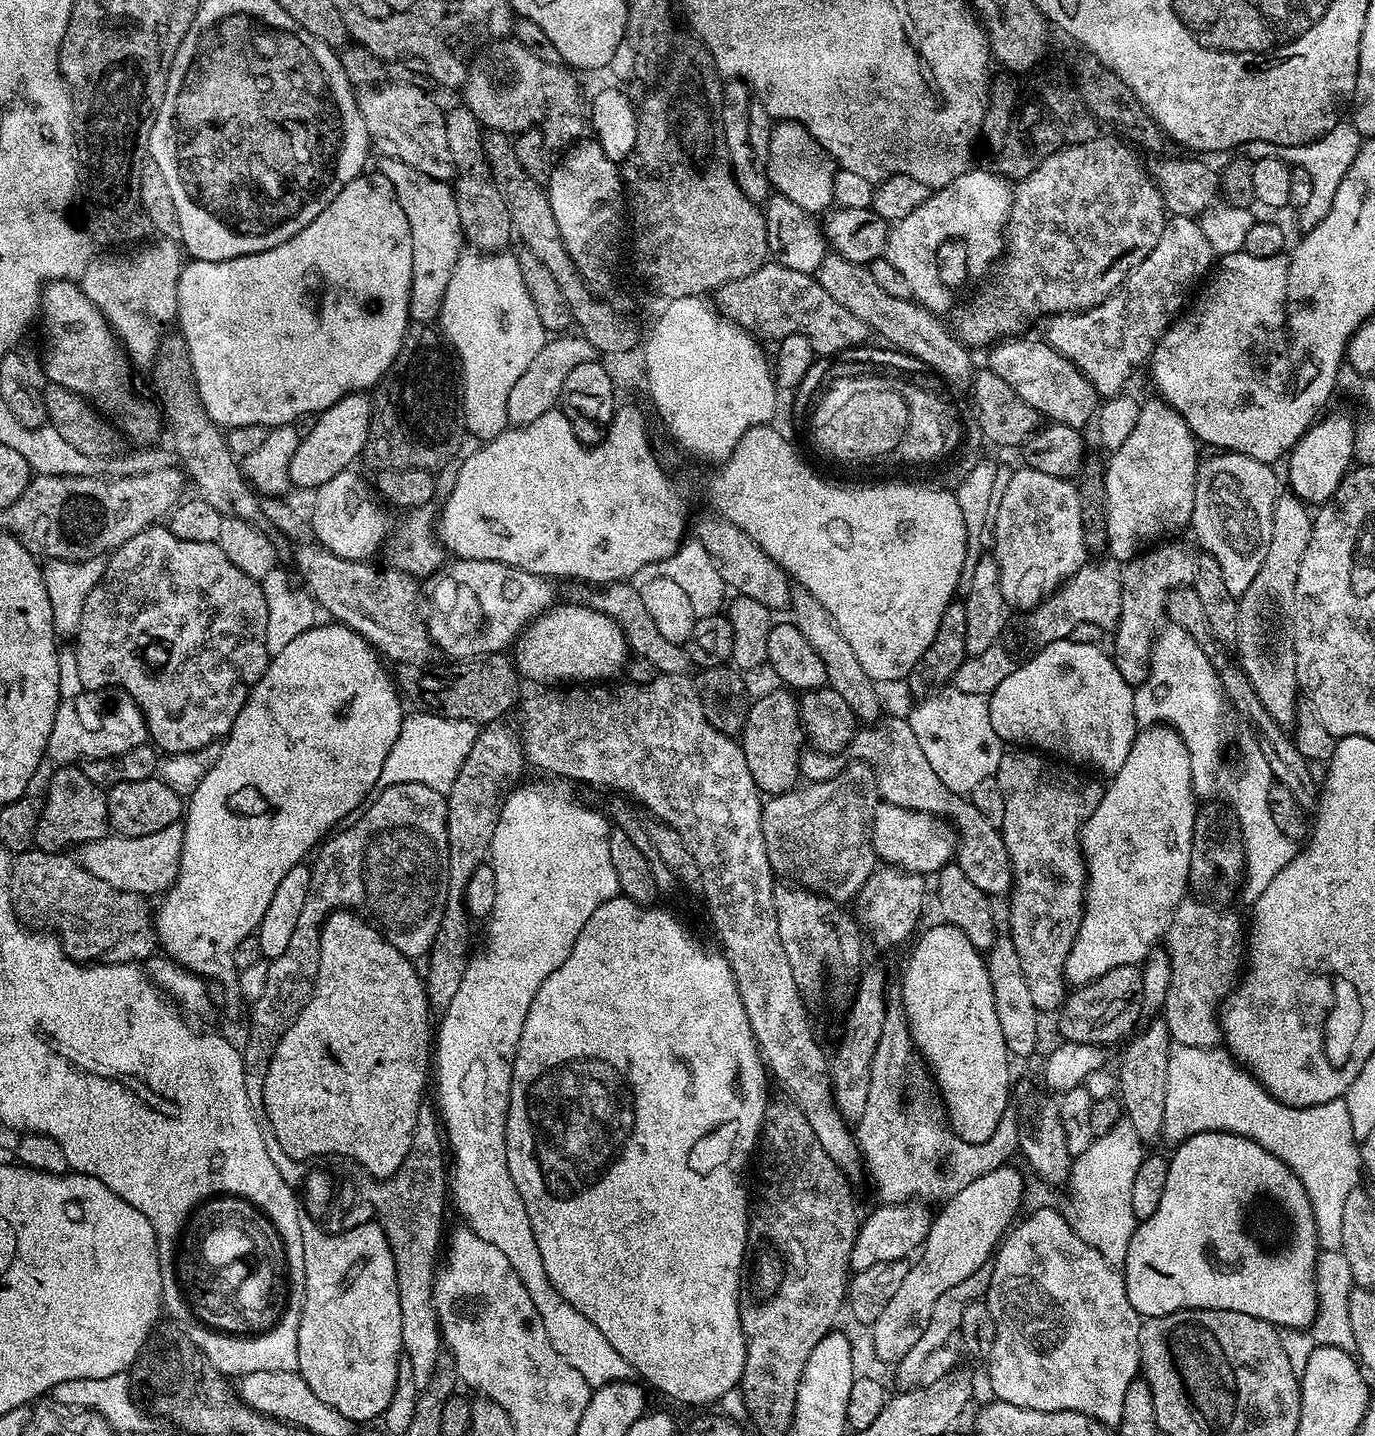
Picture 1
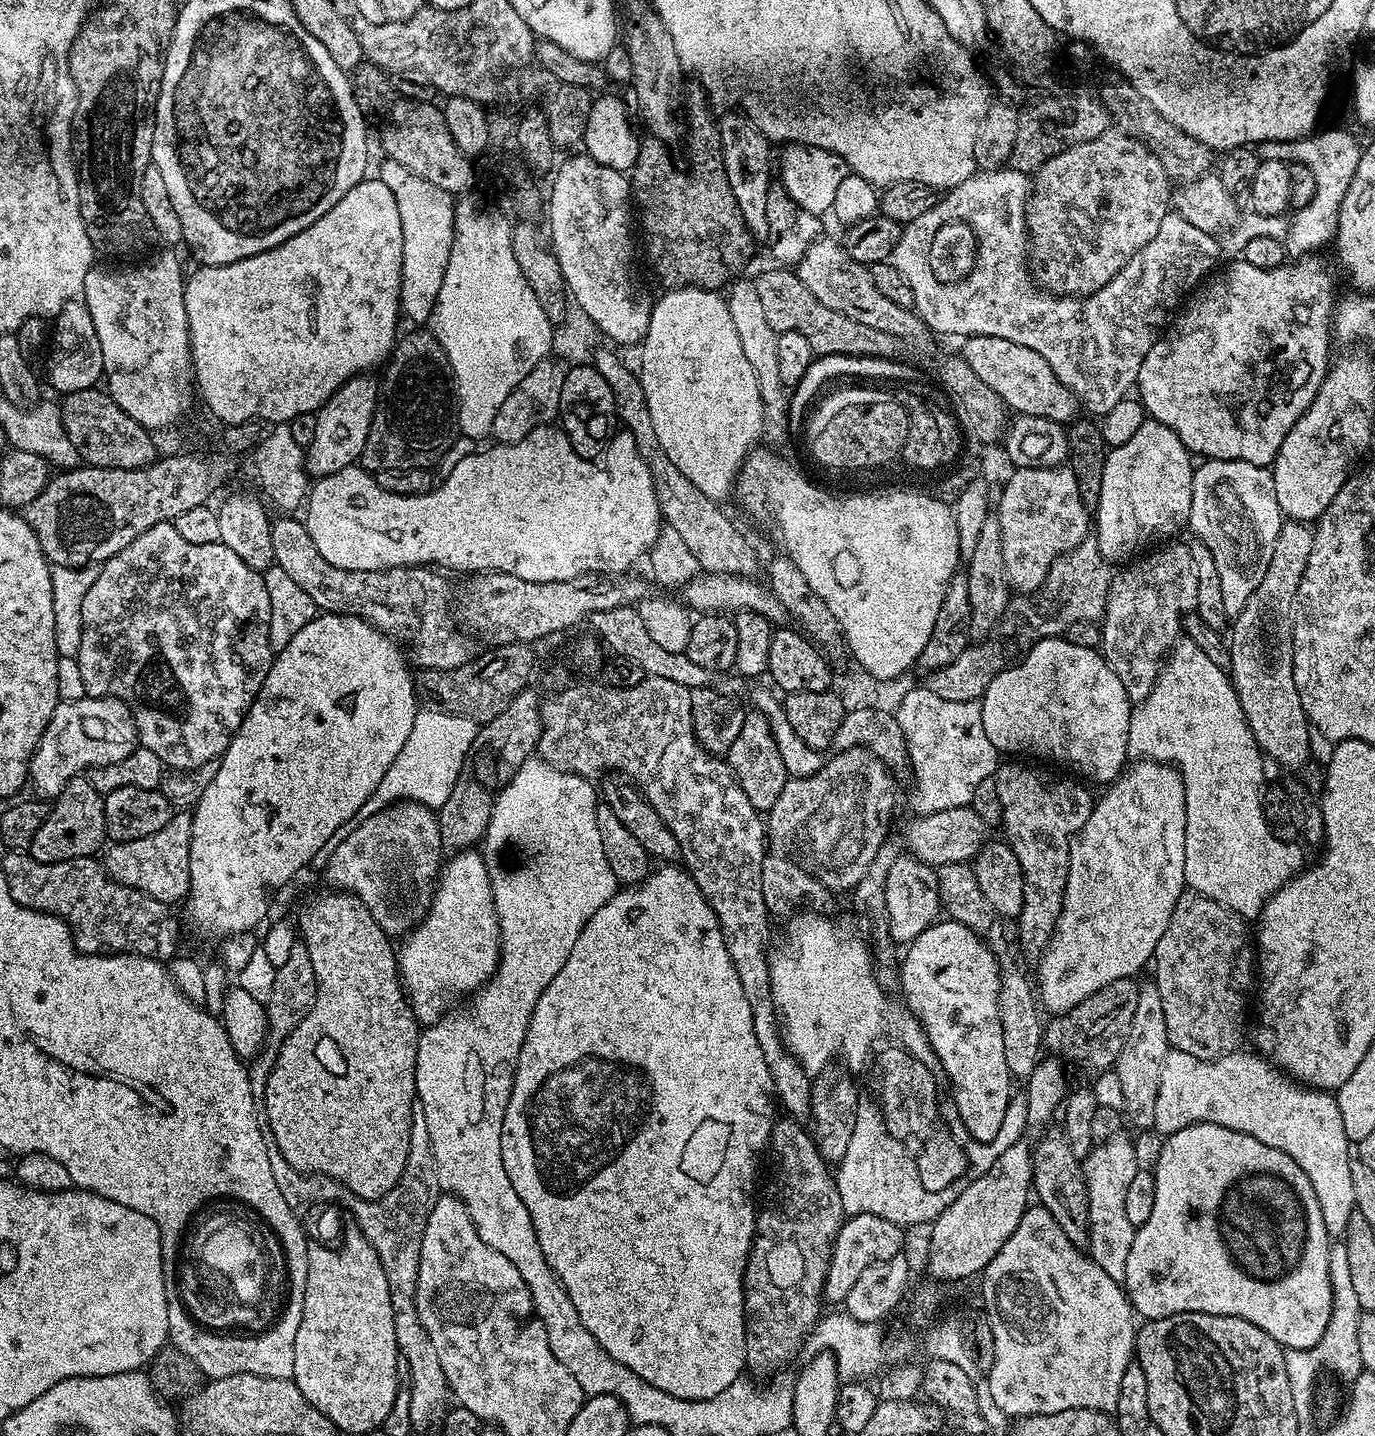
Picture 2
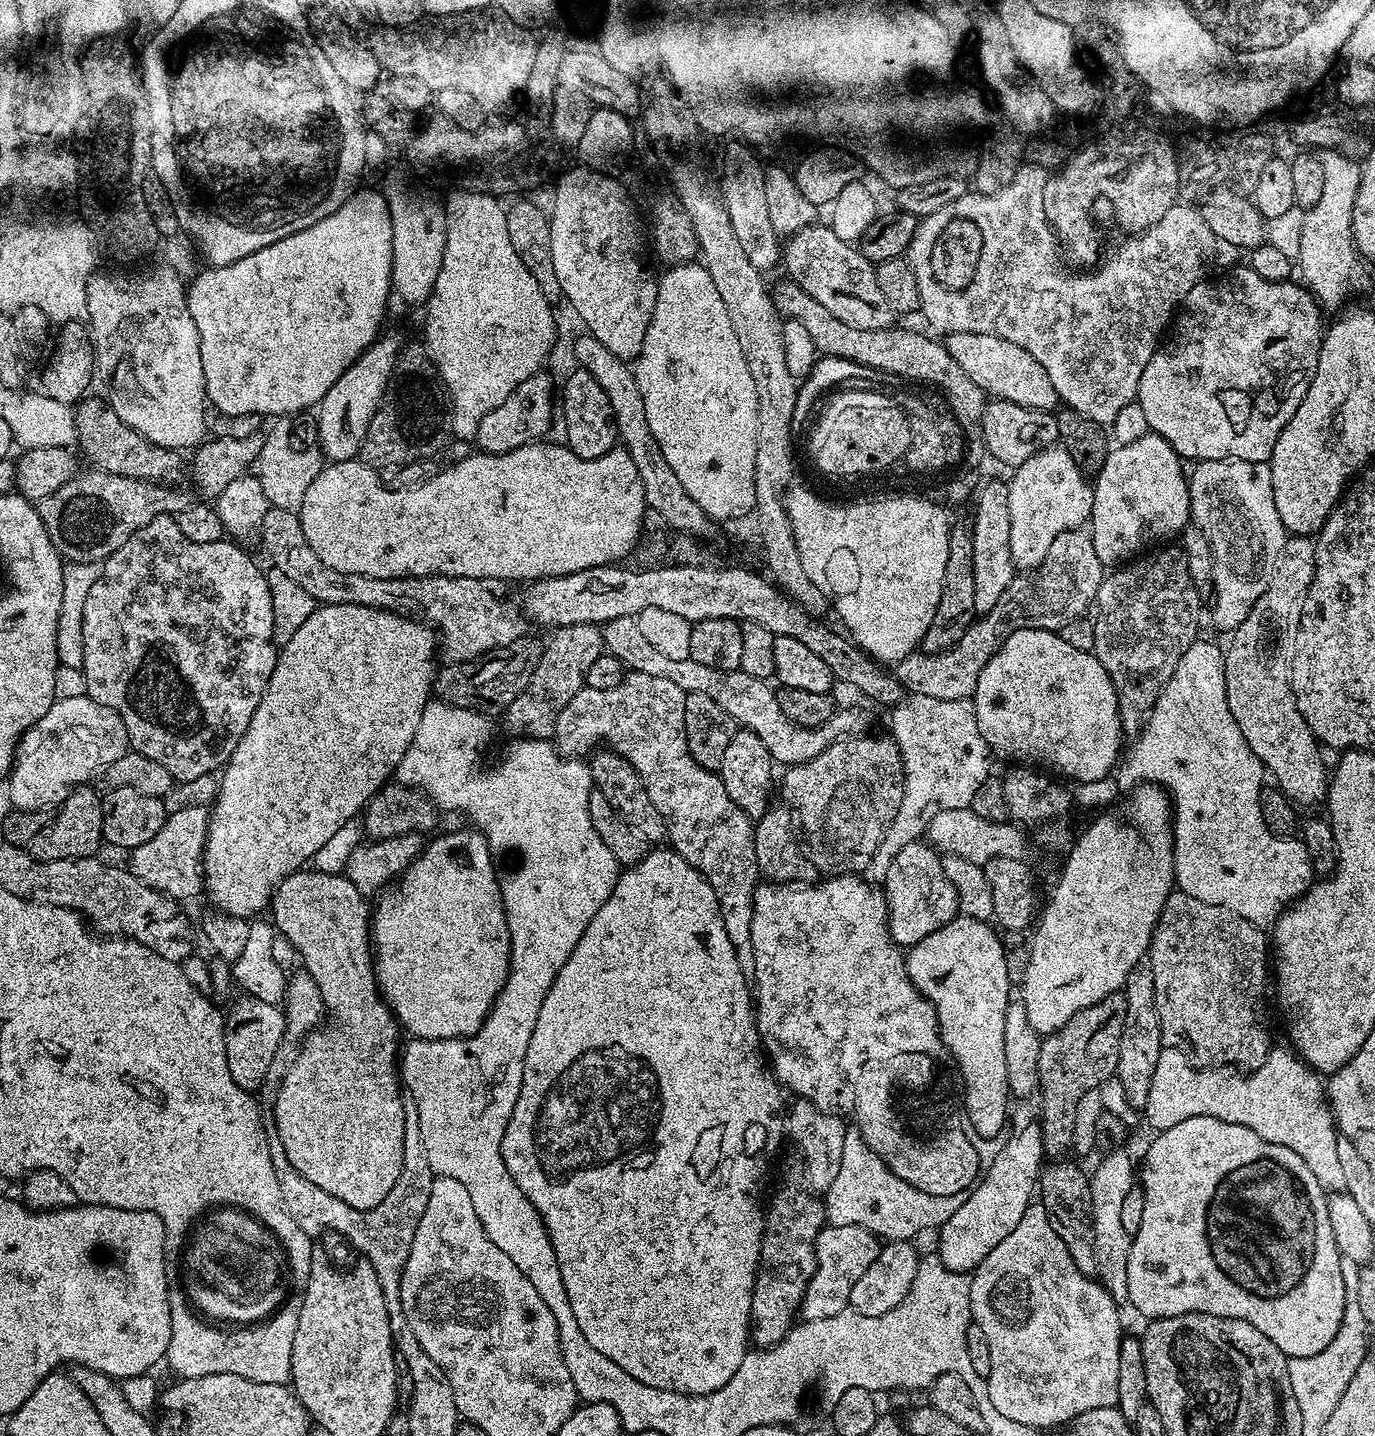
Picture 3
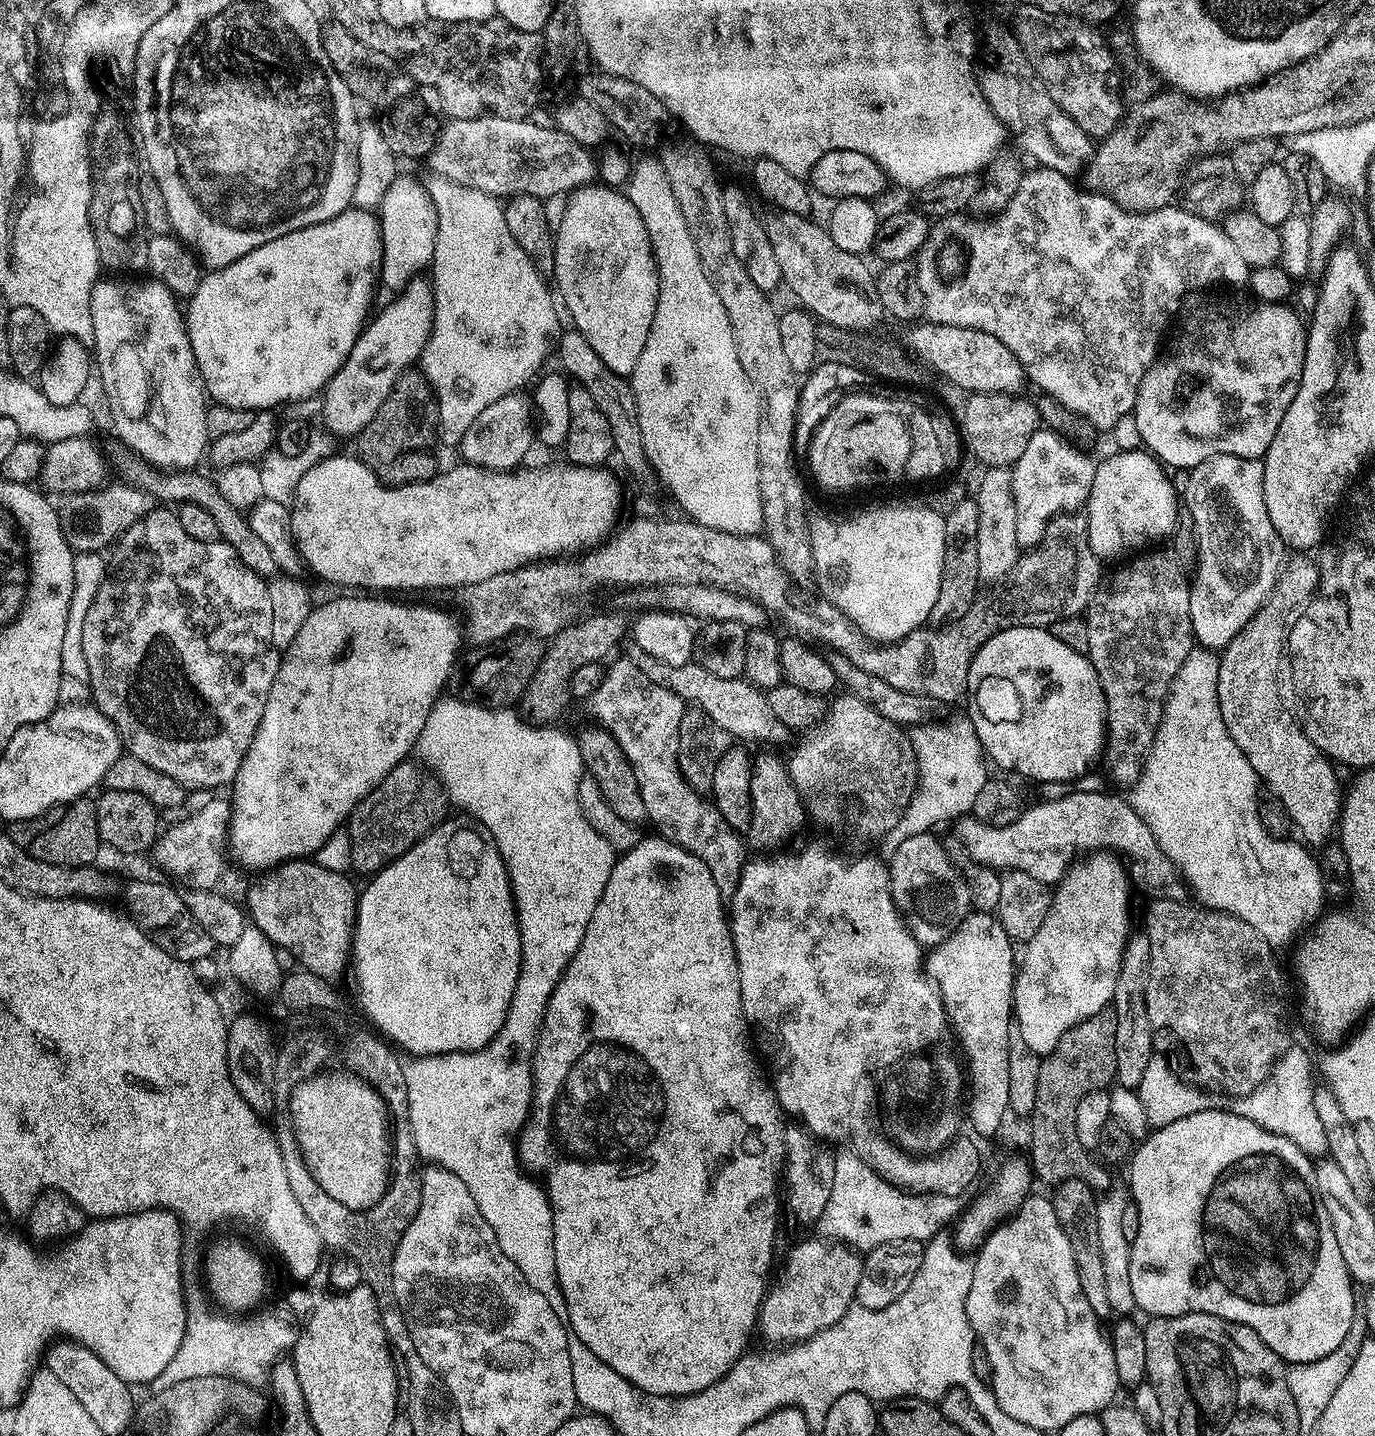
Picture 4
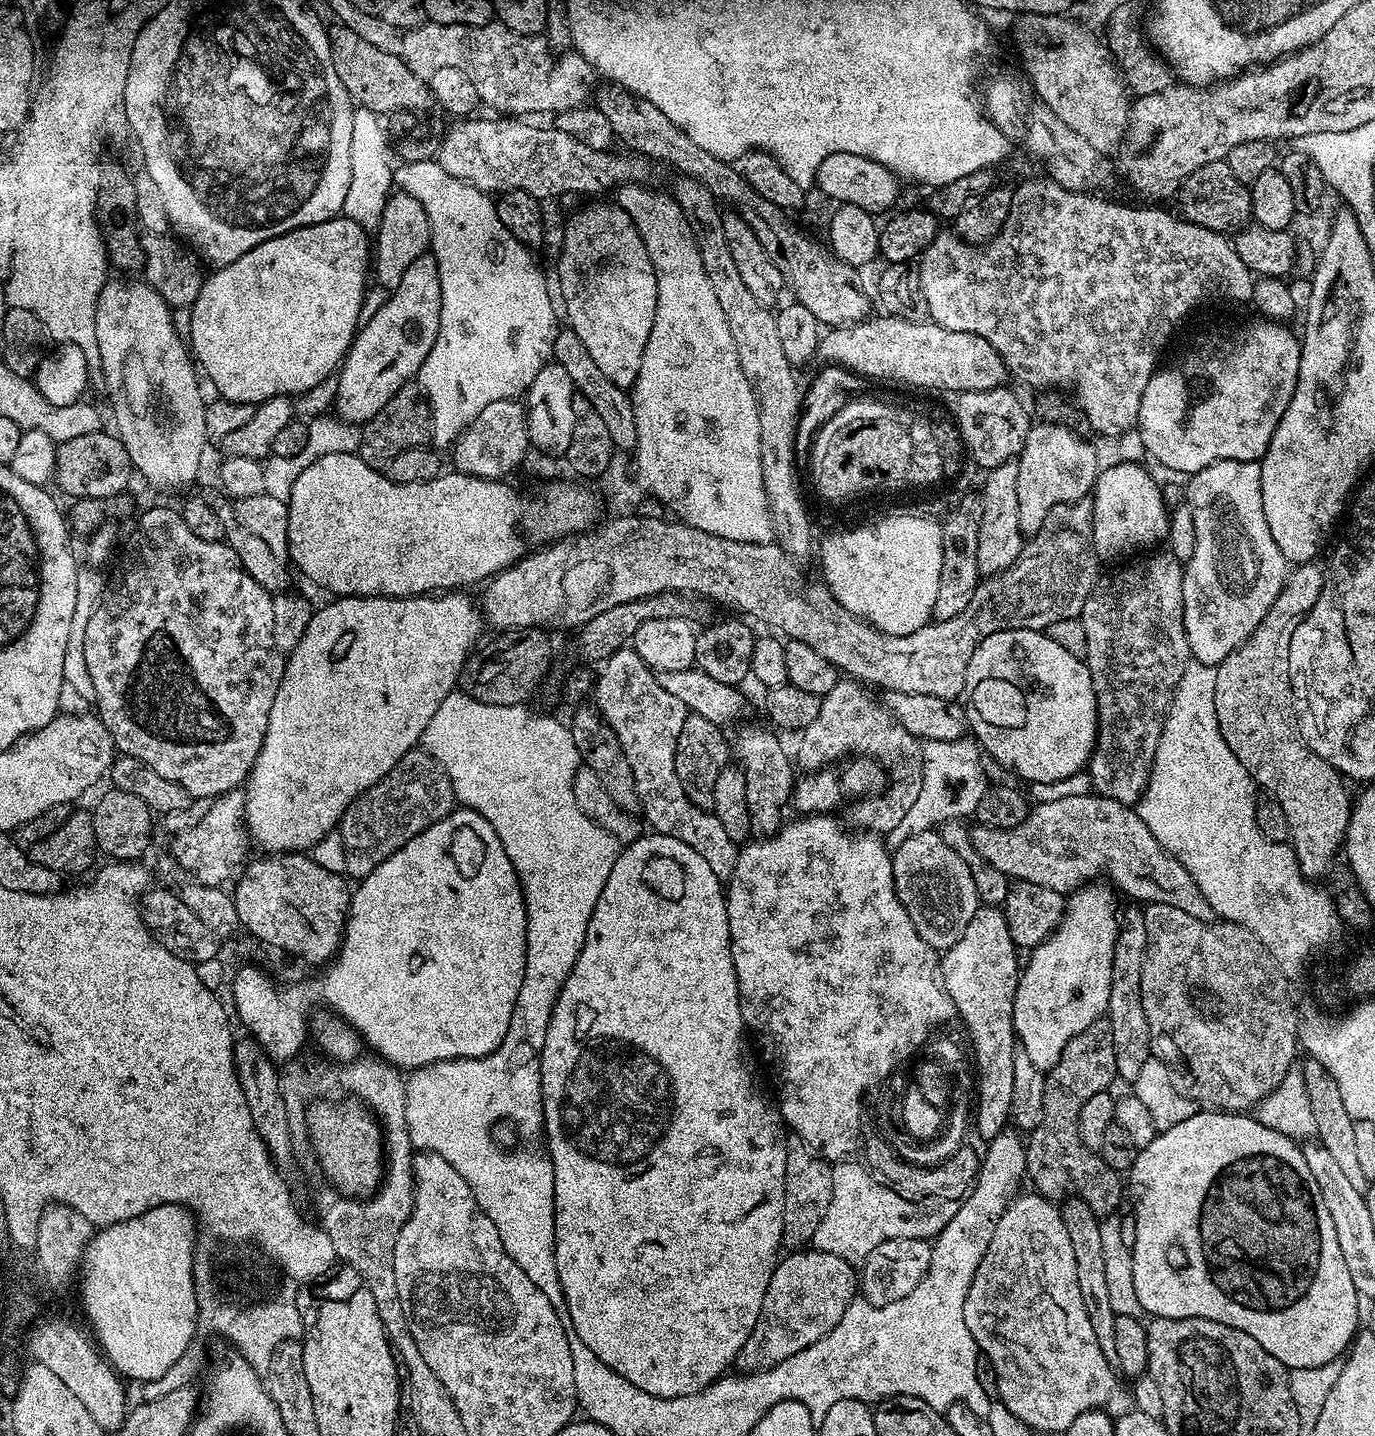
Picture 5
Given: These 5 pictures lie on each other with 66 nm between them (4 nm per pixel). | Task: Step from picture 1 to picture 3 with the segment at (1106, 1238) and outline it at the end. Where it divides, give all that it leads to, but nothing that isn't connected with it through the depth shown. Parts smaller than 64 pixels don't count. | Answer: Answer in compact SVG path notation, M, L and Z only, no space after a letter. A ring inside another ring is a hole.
M1124 1150L1107 1153L1101 1159L1104 1161L1090 1172L1096 1276L1120 1306L1128 1304L1126 1262L1130 1262L1130 1246L1133 1238L1130 1234L1126 1234L1126 1229L1122 1227L1122 1202L1134 1186L1134 1164L1132 1168L1132 1160L1126 1153Z

